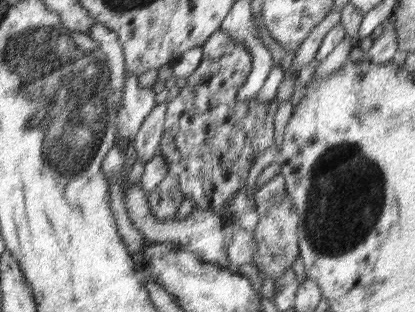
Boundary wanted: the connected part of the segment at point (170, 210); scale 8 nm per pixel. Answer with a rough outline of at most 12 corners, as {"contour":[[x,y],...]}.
{"contour":[[176,175],[147,192],[151,213],[174,219],[184,198]]}

